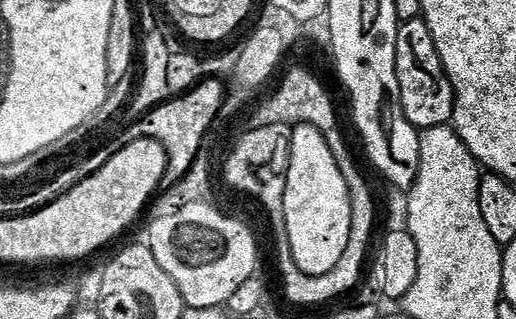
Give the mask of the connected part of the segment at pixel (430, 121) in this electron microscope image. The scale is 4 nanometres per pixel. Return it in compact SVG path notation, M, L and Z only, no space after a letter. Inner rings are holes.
M425 19L403 22L396 37L396 77L398 78L398 102L402 116L419 129L444 127L454 117L454 90L446 75L444 65L436 53L432 35Z

